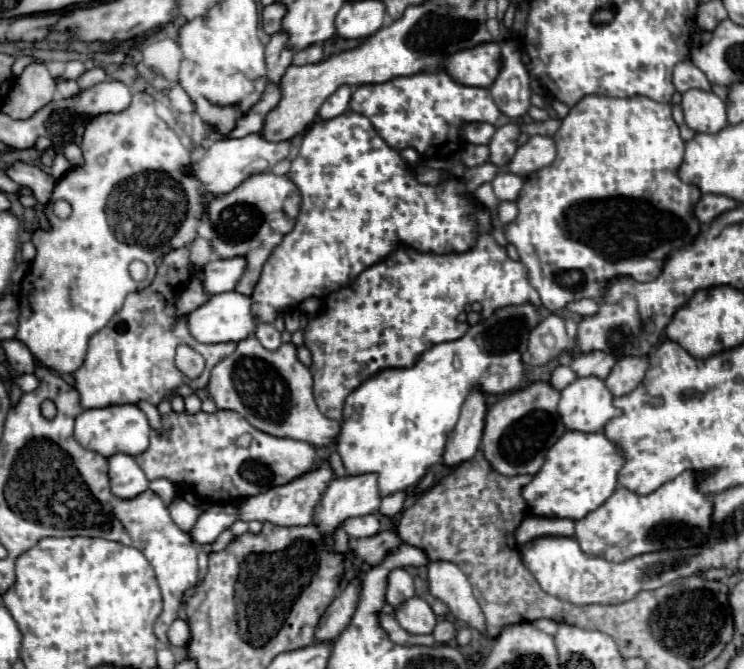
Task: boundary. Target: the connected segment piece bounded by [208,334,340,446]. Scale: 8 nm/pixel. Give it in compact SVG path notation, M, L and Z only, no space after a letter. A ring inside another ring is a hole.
M254 334L238 342L236 350L214 366L208 392L218 408L242 414L254 428L278 436L294 438L314 446L326 446L336 440L340 422L326 418L312 394L312 374L296 358L296 346L282 344L278 350L266 350Z

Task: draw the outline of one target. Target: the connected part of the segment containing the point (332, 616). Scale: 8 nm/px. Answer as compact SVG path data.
M358 580L350 582L342 594L328 606L314 634L314 642L332 642L348 624L358 602Z

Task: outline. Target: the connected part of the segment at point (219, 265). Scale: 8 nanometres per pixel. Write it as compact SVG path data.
M230 258L230 260L212 260L204 266L204 278L202 278L202 288L206 294L214 296L220 292L230 292L238 278L242 276L246 268L244 258Z

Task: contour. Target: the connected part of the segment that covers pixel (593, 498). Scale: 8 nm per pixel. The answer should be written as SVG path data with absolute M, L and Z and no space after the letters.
M566 432L548 450L542 468L534 474L532 482L522 488L522 496L530 512L538 518L568 518L576 522L596 510L616 490L616 476L620 468L620 450L602 432Z

